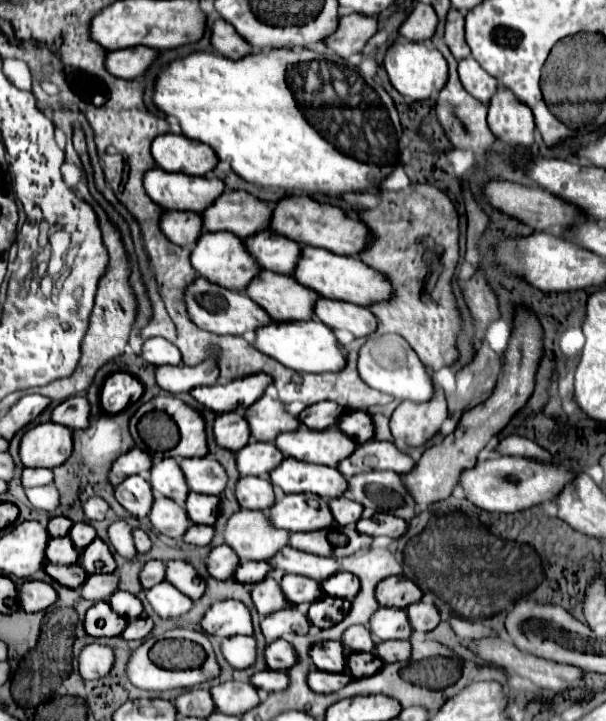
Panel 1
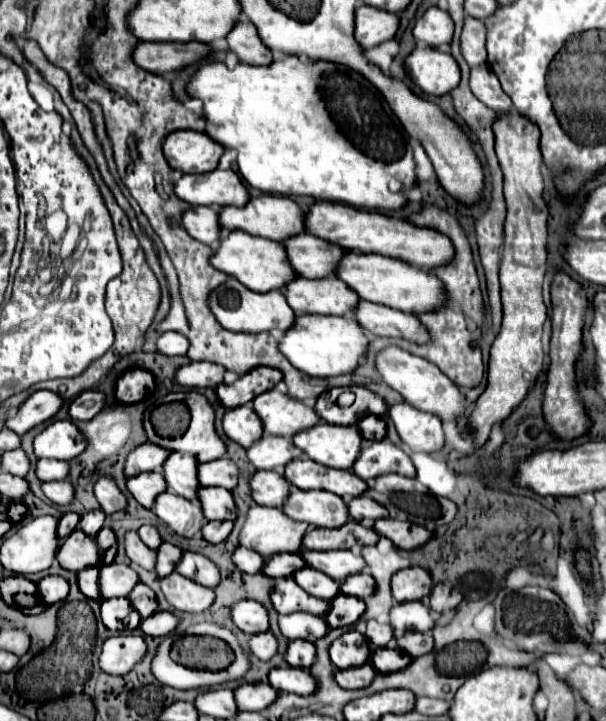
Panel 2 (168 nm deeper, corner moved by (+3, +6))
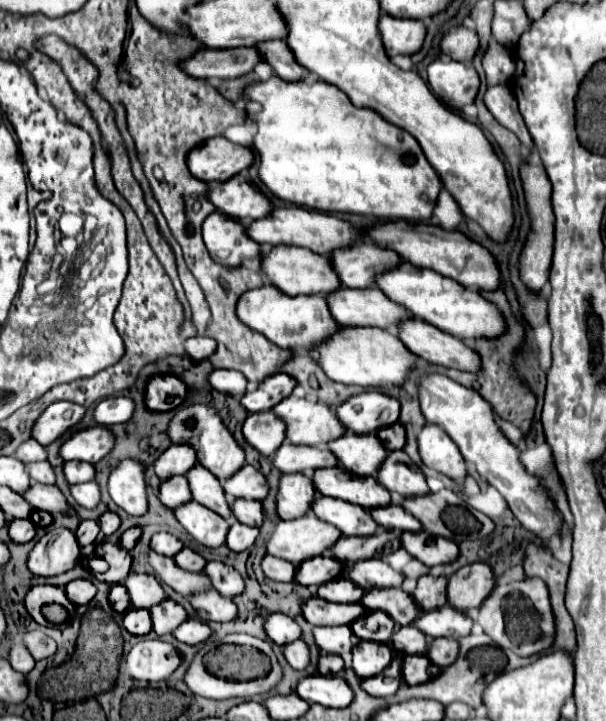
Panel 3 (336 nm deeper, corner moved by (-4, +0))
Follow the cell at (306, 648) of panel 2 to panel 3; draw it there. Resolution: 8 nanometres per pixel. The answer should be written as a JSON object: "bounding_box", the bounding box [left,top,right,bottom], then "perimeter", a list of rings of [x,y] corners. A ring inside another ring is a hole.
{"bounding_box":[318,655,344,675],"perimeter":[[[320,655],[318,673],[320,675],[338,675],[344,669],[344,661],[340,655]]]}

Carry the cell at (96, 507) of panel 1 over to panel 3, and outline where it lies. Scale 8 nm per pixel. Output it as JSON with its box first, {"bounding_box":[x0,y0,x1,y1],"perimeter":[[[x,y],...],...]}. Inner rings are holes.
{"bounding_box":[108,461,148,515],"perimeter":[[[126,461],[116,467],[108,477],[108,493],[112,501],[128,515],[144,515],[148,509],[144,467],[136,461]]]}

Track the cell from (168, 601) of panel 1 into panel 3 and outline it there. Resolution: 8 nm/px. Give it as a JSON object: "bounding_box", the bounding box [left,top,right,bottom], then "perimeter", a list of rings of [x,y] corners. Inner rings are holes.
{"bounding_box":[188,589,236,621],"perimeter":[[[204,589],[188,597],[198,617],[204,621],[232,621],[236,617],[236,605],[230,597],[220,595],[216,589]]]}

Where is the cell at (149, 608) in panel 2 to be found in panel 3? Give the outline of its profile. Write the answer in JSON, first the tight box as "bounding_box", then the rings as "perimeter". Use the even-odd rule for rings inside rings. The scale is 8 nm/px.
{"bounding_box":[150,599,186,635],"perimeter":[[[164,599],[158,605],[150,607],[150,615],[152,615],[152,629],[158,635],[170,633],[172,627],[178,627],[186,619],[184,607],[172,599]]]}

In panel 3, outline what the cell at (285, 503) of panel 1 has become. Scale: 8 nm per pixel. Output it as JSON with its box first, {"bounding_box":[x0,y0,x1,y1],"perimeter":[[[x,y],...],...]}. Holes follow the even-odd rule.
{"bounding_box":[312,495,376,535],"perimeter":[[[316,495],[312,503],[312,513],[320,521],[326,521],[340,529],[342,535],[370,535],[376,531],[376,523],[368,515],[368,509],[356,507],[354,503],[344,503],[340,499]]]}

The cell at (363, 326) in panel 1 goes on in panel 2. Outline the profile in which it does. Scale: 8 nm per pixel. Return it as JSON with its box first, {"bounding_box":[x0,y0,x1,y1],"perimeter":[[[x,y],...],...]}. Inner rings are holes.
{"bounding_box":[355,301,429,341],"perimeter":[[[359,301],[359,305],[355,307],[355,317],[359,321],[359,325],[369,331],[371,335],[379,335],[379,337],[403,337],[409,341],[425,341],[425,337],[429,337],[429,333],[425,333],[425,329],[421,329],[421,323],[417,321],[415,315],[411,313],[403,313],[385,305],[377,305],[377,303],[369,303],[369,301]]]}

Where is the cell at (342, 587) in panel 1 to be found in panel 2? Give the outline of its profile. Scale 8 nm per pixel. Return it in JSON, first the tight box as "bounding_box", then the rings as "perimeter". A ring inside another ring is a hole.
{"bounding_box":[339,573,375,597],"perimeter":[[[357,573],[357,575],[351,575],[343,581],[339,581],[339,587],[341,587],[341,593],[343,595],[351,595],[351,597],[369,597],[375,593],[375,581],[369,573]]]}

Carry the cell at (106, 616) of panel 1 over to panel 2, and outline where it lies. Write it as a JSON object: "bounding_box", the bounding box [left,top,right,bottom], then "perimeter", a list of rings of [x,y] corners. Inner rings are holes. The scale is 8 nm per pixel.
{"bounding_box":[101,599,141,631],"perimeter":[[[101,599],[101,619],[107,629],[133,631],[141,623],[141,615],[129,605],[127,599]]]}

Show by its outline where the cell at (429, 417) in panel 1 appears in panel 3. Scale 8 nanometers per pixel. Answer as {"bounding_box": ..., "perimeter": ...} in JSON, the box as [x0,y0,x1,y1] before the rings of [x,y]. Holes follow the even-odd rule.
{"bounding_box":[416,423,466,479],"perimeter":[[[426,423],[418,431],[416,441],[418,441],[418,451],[424,465],[448,475],[450,479],[458,479],[466,475],[464,457],[442,427]]]}

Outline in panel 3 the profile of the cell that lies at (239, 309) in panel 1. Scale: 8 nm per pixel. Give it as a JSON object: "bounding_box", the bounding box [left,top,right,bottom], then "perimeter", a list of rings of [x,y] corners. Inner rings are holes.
{"bounding_box":[236,281,336,349],"perimeter":[[[262,281],[260,287],[246,291],[236,305],[238,319],[256,333],[262,333],[272,343],[280,345],[282,349],[296,349],[296,347],[310,347],[316,339],[324,339],[324,335],[332,335],[336,331],[336,321],[328,315],[328,307],[324,307],[322,295],[300,295],[288,297],[276,291],[273,285],[266,285]]]}

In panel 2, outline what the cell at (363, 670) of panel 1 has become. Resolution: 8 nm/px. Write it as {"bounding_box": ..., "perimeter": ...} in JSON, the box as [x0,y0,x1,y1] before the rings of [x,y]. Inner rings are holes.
{"bounding_box":[371,647,413,673],"perimeter":[[[379,647],[373,651],[371,655],[371,663],[377,671],[381,673],[393,673],[393,671],[401,671],[405,669],[409,663],[413,661],[413,657],[409,657],[405,651],[401,649],[387,649],[387,647]]]}

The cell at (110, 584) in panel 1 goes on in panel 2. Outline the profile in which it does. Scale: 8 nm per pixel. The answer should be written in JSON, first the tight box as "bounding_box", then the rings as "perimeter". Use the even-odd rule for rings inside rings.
{"bounding_box":[99,563,141,599],"perimeter":[[[109,563],[109,565],[101,565],[99,571],[101,571],[99,591],[103,599],[129,597],[129,593],[133,591],[133,585],[141,583],[139,575],[129,565]]]}

